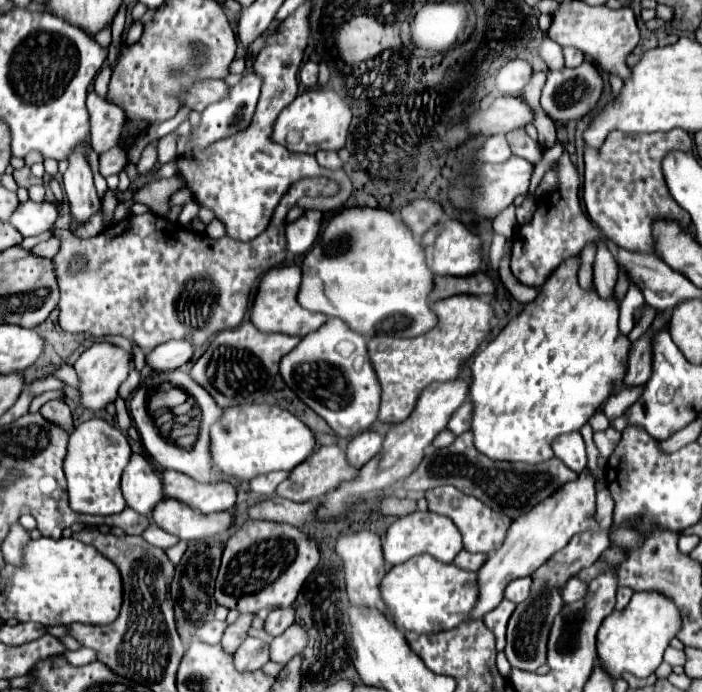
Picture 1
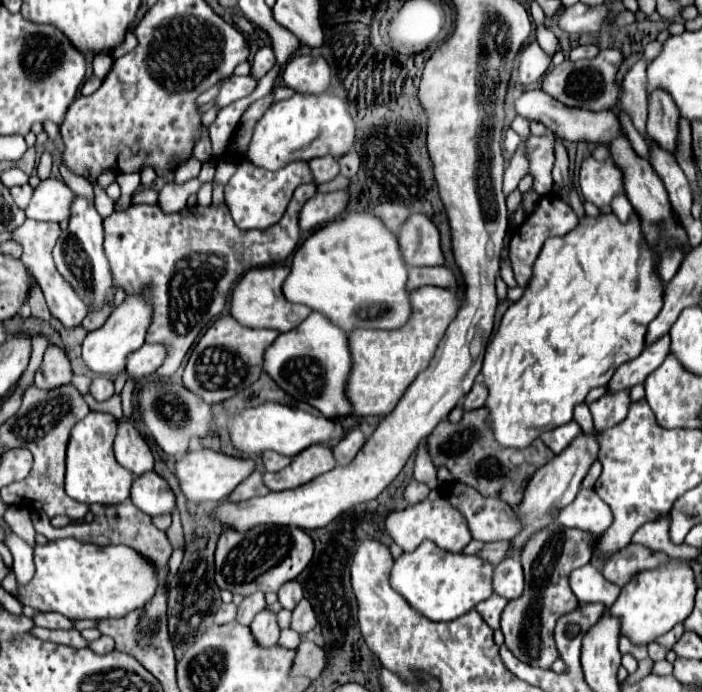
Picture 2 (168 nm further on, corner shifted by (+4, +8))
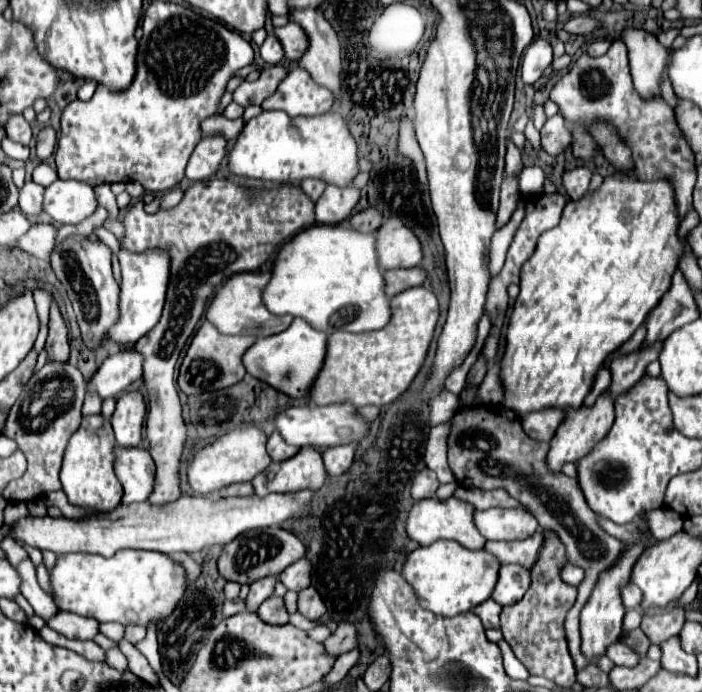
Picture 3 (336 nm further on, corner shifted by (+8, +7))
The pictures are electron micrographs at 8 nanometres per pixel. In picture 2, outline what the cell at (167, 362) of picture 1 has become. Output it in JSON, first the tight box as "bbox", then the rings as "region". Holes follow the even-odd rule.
{"bbox":[127,344,165,380],"region":[[[143,344],[139,350],[135,350],[133,354],[127,356],[127,374],[135,380],[147,378],[151,376],[157,366],[161,366],[161,362],[165,360],[165,346],[161,344]]]}

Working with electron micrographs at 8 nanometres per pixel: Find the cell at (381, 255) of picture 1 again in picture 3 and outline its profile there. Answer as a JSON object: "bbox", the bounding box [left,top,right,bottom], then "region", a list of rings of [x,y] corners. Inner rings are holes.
{"bbox":[263,223,391,335],"region":[[[347,223],[339,225],[311,225],[309,229],[295,235],[289,243],[285,243],[275,259],[271,271],[271,283],[263,291],[263,301],[273,315],[293,315],[303,317],[311,327],[331,335],[333,331],[375,331],[389,323],[391,307],[385,293],[385,277],[383,271],[377,269],[377,247],[375,235],[357,231]]]}

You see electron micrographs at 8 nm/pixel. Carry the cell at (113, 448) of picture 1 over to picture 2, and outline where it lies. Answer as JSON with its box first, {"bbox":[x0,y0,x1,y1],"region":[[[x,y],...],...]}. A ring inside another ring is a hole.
{"bbox":[65,412,133,504],"region":[[[89,412],[71,432],[67,446],[67,474],[65,474],[65,492],[85,504],[121,504],[129,498],[133,484],[131,470],[119,466],[113,456],[113,440],[117,434],[117,420],[111,414]]]}

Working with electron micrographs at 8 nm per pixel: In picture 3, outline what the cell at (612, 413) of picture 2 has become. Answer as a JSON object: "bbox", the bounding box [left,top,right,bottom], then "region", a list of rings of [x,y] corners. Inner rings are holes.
{"bbox":[607,343,661,401],"region":[[[655,343],[649,349],[635,351],[635,353],[615,359],[611,363],[611,385],[609,385],[607,393],[611,395],[613,401],[617,401],[619,395],[629,391],[645,375],[645,367],[657,359],[659,351],[661,351],[661,343]]]}

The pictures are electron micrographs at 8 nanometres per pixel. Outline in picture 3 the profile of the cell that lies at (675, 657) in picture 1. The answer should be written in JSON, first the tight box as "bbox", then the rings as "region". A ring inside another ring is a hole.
{"bbox":[607,643,641,667],"region":[[[613,643],[609,649],[607,649],[607,657],[615,663],[615,665],[623,665],[623,667],[635,667],[641,657],[631,649],[627,647],[625,643]]]}

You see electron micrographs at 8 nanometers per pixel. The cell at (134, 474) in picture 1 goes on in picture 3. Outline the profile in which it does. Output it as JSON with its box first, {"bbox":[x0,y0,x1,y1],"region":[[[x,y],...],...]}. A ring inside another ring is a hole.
{"bbox":[111,393,147,449],"region":[[[127,393],[117,401],[117,409],[111,417],[115,439],[119,447],[131,449],[141,445],[141,429],[147,403],[141,393]]]}

